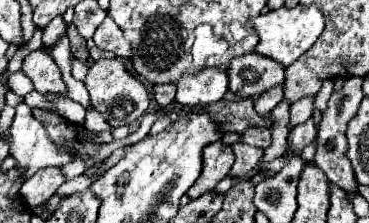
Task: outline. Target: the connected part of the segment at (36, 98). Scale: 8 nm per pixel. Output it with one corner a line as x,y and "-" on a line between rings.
32,90
30,94
26,94
26,96
24,96
24,102
26,102
30,108
42,108
42,110
46,110
46,112
56,112
56,108
52,106
52,102
50,102
44,94
40,94
40,92
36,92
36,90

